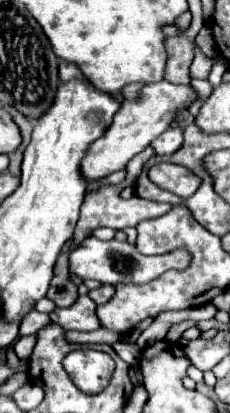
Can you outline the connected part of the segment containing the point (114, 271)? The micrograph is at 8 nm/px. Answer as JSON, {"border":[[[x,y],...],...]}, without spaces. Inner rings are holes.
{"border":[[[95,236],[85,238],[75,250],[69,254],[69,270],[79,276],[81,280],[97,280],[101,284],[119,284],[119,282],[135,282],[135,284],[145,284],[151,282],[153,278],[161,276],[163,272],[175,268],[181,270],[185,264],[185,254],[183,250],[173,250],[163,256],[143,256],[137,252],[135,246],[129,242],[117,242],[117,240],[99,240]]]}

